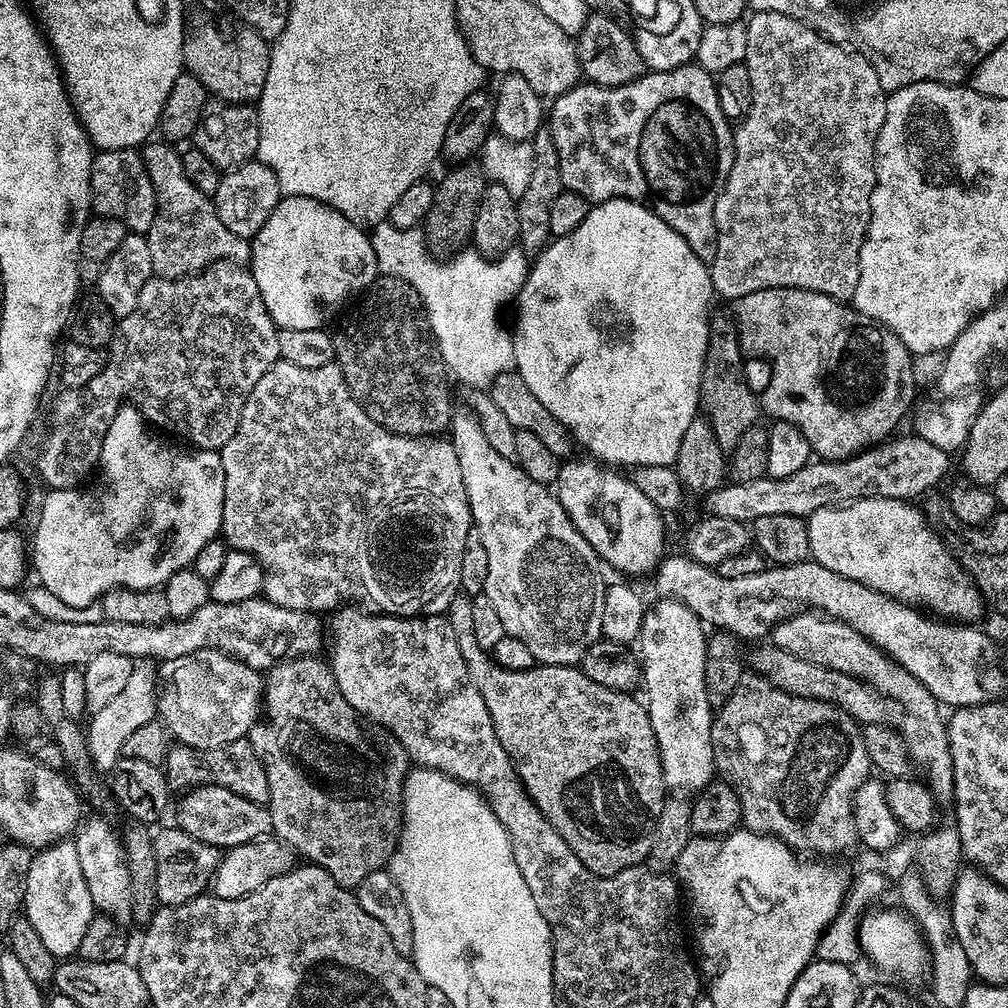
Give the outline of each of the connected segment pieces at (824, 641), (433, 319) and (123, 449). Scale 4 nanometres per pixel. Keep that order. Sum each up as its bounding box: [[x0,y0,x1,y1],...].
[[770,610,954,805],[370,220,530,387],[30,402,226,608]]

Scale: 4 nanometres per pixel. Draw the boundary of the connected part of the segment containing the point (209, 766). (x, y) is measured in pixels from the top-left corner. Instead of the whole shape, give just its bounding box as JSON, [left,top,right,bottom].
[166,738,270,804]

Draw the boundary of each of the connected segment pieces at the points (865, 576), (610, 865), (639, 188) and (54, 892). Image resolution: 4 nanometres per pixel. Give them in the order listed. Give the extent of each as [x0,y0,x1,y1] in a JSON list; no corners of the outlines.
[[807,496,986,622],[446,594,666,876],[546,62,734,265],[22,839,94,958]]

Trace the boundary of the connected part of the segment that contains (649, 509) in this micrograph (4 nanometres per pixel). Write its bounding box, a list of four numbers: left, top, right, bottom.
[555,459,666,576]

